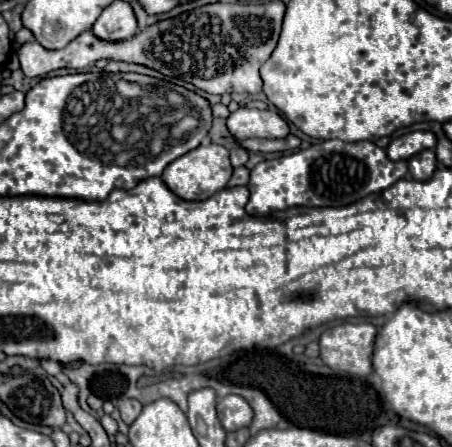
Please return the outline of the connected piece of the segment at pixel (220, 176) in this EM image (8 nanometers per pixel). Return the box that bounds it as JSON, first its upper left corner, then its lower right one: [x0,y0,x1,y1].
[162,143,232,201]

